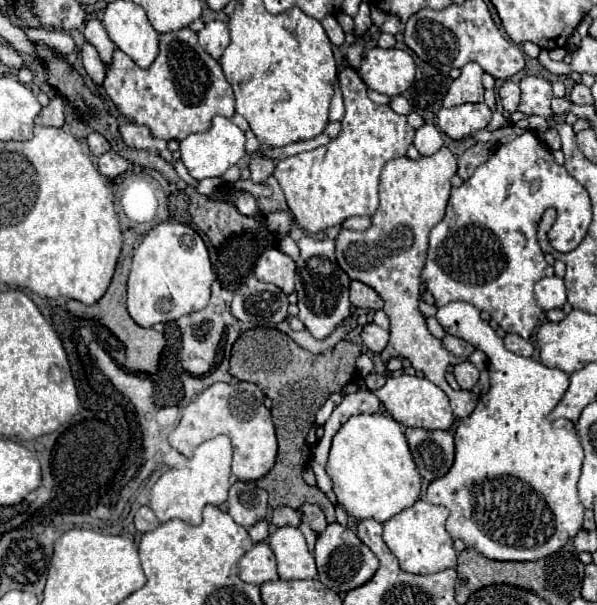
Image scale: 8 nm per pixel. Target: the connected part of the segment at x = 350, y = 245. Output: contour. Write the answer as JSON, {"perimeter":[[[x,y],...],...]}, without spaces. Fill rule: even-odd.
{"perimeter":[[[445,146],[435,152],[433,156],[427,158],[419,158],[419,160],[411,160],[407,156],[399,156],[395,160],[389,160],[383,166],[381,172],[381,182],[379,182],[379,196],[381,196],[381,204],[377,208],[377,212],[371,216],[371,226],[363,232],[351,232],[351,230],[341,230],[337,236],[337,262],[343,268],[343,272],[351,278],[351,280],[359,280],[367,286],[371,286],[385,302],[385,312],[391,320],[391,340],[387,344],[387,348],[381,352],[381,360],[383,364],[387,364],[391,358],[397,356],[405,356],[413,368],[417,368],[417,372],[423,372],[423,376],[427,380],[431,380],[433,384],[437,384],[451,400],[451,408],[455,418],[467,418],[475,404],[477,404],[477,396],[473,392],[455,392],[453,388],[449,388],[447,380],[445,380],[445,370],[449,364],[453,362],[465,362],[465,356],[453,356],[451,352],[447,352],[441,344],[439,338],[431,336],[425,316],[419,312],[417,304],[419,304],[419,296],[421,296],[421,270],[425,266],[425,254],[427,254],[427,242],[429,242],[429,230],[439,224],[445,216],[445,206],[449,200],[449,190],[451,190],[451,178],[457,172],[457,158],[451,150],[447,150]]]}

